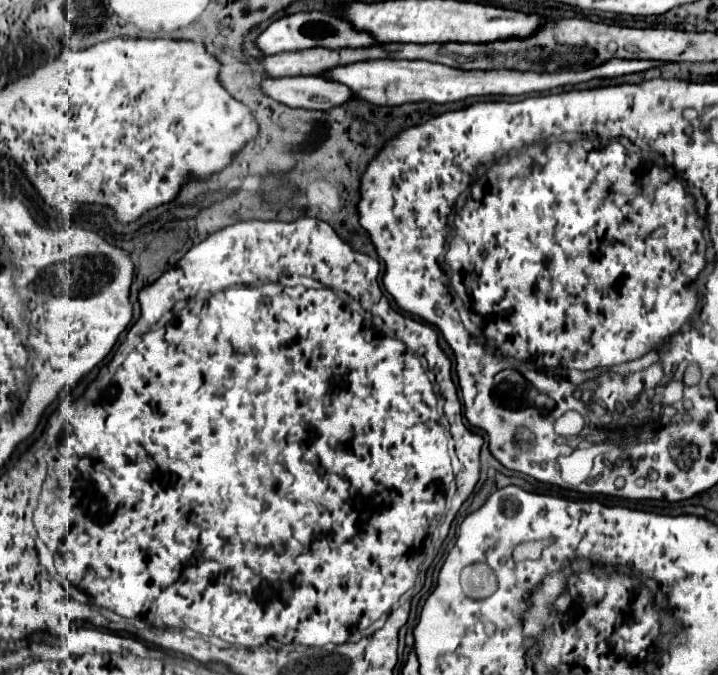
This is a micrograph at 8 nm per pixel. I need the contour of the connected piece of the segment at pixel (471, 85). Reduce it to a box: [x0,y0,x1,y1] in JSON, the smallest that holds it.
[324,60,666,106]

